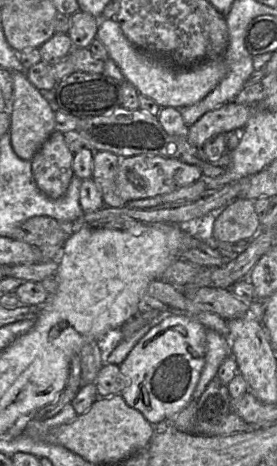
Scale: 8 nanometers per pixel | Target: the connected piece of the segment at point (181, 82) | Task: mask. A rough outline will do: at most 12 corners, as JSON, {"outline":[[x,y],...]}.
{"outline":[[114,19],[96,37],[125,80],[161,108],[197,103],[223,58],[178,67],[139,50]]}

